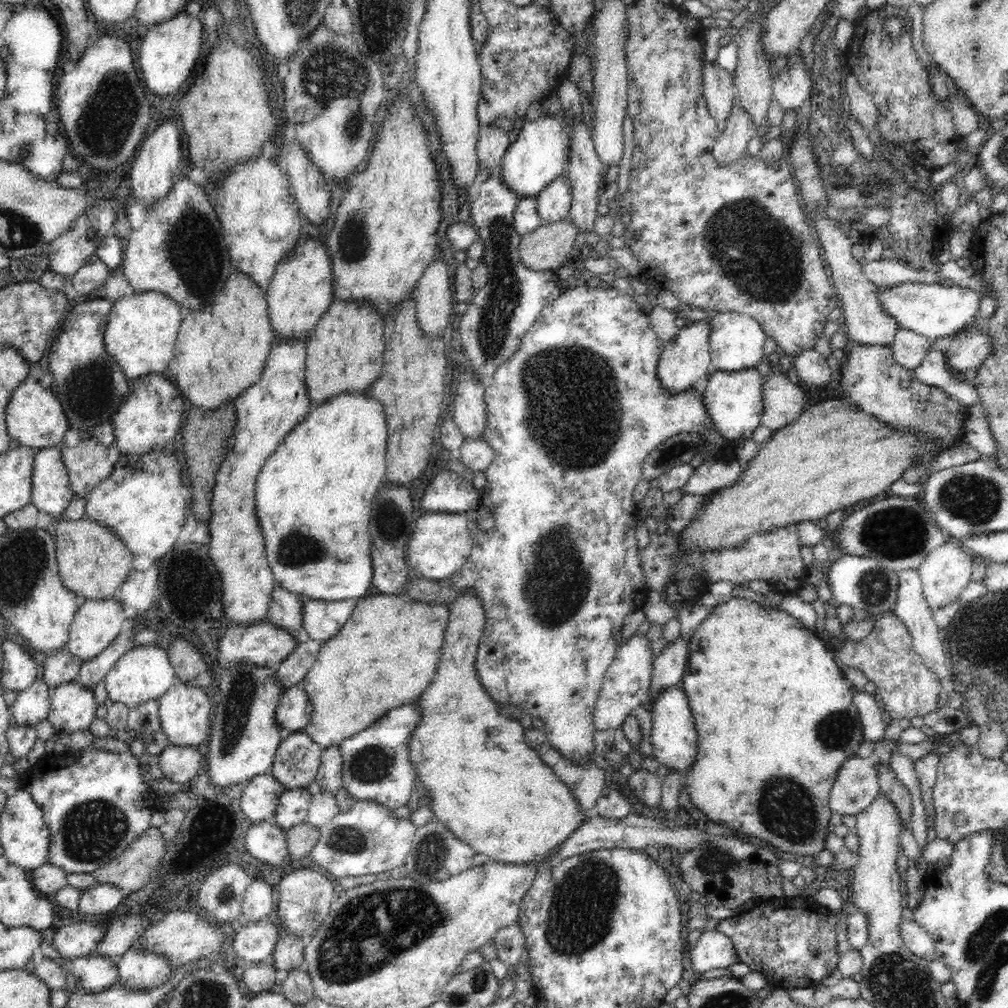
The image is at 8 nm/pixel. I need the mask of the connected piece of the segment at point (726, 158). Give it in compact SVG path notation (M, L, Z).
M739 101L734 102L732 114L728 116L726 128L722 130L713 146L713 158L718 165L730 166L736 163L746 151L748 141L757 134L757 126L743 110Z

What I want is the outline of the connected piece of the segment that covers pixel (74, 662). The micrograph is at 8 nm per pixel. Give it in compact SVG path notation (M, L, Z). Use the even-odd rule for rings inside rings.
M68 650L46 655L42 680L50 690L56 689L58 685L77 681L82 664L83 661L72 656Z

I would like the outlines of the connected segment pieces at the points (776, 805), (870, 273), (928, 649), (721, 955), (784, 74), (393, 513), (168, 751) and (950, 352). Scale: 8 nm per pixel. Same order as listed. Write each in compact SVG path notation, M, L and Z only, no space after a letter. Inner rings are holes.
M732 597L711 609L706 618L694 629L688 649L691 651L688 652L688 664L681 686L690 702L697 730L696 760L685 774L685 787L692 802L710 820L732 826L741 837L761 844L770 844L784 852L794 854L796 859L803 861L808 856L824 850L827 831L831 827L828 797L832 786L835 784L839 768L846 759L856 755L860 744L865 740L859 715L853 704L853 687L850 678L841 669L842 666L835 662L819 635L805 627L800 619L778 609L775 605L762 605L740 597Z
M882 258L880 260L860 260L864 276L879 287L893 287L904 283L936 284L946 283L938 272L916 270L897 259Z
M902 570L897 572L898 575L898 596L896 604L892 611L898 618L904 621L913 641L913 648L915 652L924 659L924 665L936 673L936 677L940 678L940 687L944 692L950 693L958 687L956 680L950 674L948 668L948 658L944 652L943 642L938 638L938 626L932 617L932 612L928 608L928 603L925 601L926 597L923 593L923 586L919 572L917 570Z
M715 929L703 932L696 943L690 946L692 968L698 973L714 968L726 968L737 962L731 938Z
M792 52L790 60L796 66L790 70L780 71L773 78L773 96L784 110L797 111L809 96L813 85L802 66L800 54Z
M385 483L376 493L369 522L371 563L373 564L371 586L374 592L388 595L404 593L404 584L411 576L411 568L406 560L406 544L412 536L414 523L412 492L408 490L408 486Z
M168 744L158 755L157 765L165 780L183 785L198 774L202 760L194 746Z
M967 326L960 334L951 336L950 346L945 352L947 365L955 373L976 368L992 352L992 343L989 334Z

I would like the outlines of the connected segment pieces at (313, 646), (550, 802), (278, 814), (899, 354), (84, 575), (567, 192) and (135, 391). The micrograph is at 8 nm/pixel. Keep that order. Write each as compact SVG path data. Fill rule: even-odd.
M314 640L300 643L294 654L290 654L282 664L275 668L276 678L284 689L302 684L312 664L318 660L322 643Z
M466 590L461 594L457 594L456 600L452 600L452 604L449 605L449 621L445 630L445 640L439 667L436 670L436 676L434 676L426 692L418 698L420 713L423 715L420 716L419 727L415 728L409 740L409 759L414 764L416 775L418 775L417 779L422 781L426 794L431 798L429 809L433 812L432 820L437 820L440 824L443 824L450 832L456 835L458 840L470 845L474 852L488 855L492 861L512 864L526 863L528 866L536 867L552 867L554 862L557 861L557 858L554 857L555 848L559 847L559 844L563 843L568 837L572 836L580 824L586 823L590 817L583 808L580 808L576 797L570 793L568 786L564 785L559 779L556 779L553 767L544 764L538 751L530 748L530 745L524 739L525 729L518 722L514 722L512 718L502 715L502 709L485 692L480 680L477 679L476 658L479 652L479 641L483 636L485 620L483 604L480 602L479 596L475 595L475 592ZM488 734L490 734L490 738L494 742L482 742L484 738L488 738Z
M306 788L285 790L279 798L275 812L275 822L289 831L293 826L307 820L312 795Z
M900 329L891 342L895 361L910 371L921 365L924 356L931 349L931 341L912 330Z
M87 517L80 520L64 520L55 526L55 545L59 575L63 585L82 599L104 600L113 597L116 588L126 580L133 569L135 556L116 533L103 524Z
M568 170L544 188L537 197L538 215L543 223L556 223L569 218L573 200L571 182L568 181Z
M155 372L148 373L138 380L129 382L129 393L126 400L118 407L118 410L112 415L111 423L113 424L113 433L120 455L136 455L142 453L152 453L152 448L166 448L168 442L172 442L180 435L182 426L182 414L184 406L178 406L178 388L161 374Z

